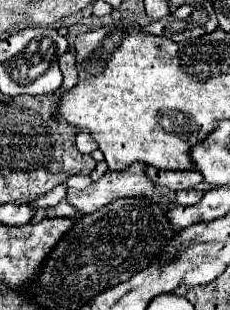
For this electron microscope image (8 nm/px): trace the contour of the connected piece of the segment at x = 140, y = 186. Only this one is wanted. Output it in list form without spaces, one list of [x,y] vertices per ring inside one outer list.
[[[141,162],[131,164],[125,170],[107,170],[97,182],[93,182],[85,190],[67,190],[67,202],[83,214],[95,212],[105,204],[121,198],[121,196],[151,196],[161,204],[169,204],[175,200],[175,192],[167,188],[155,188],[151,180],[145,176],[145,166]]]

